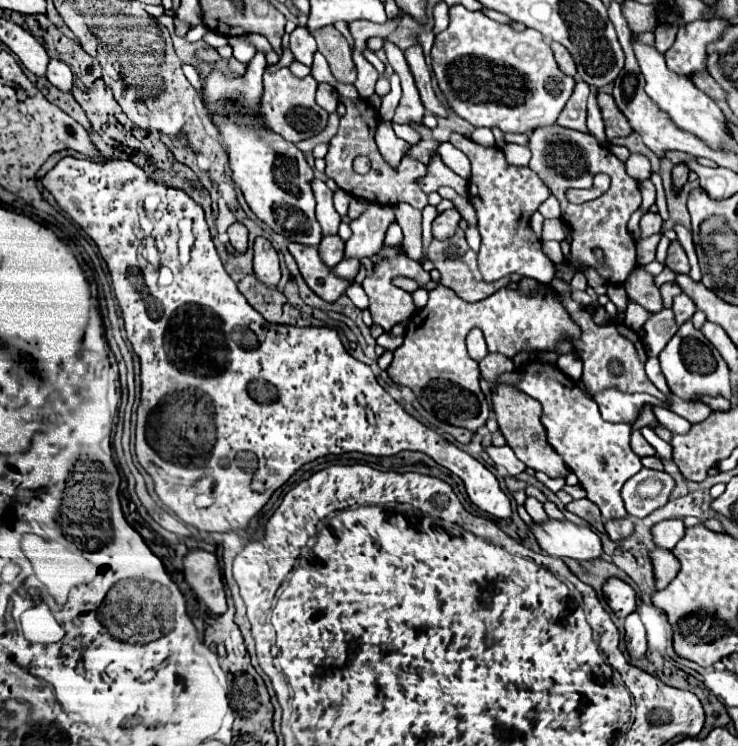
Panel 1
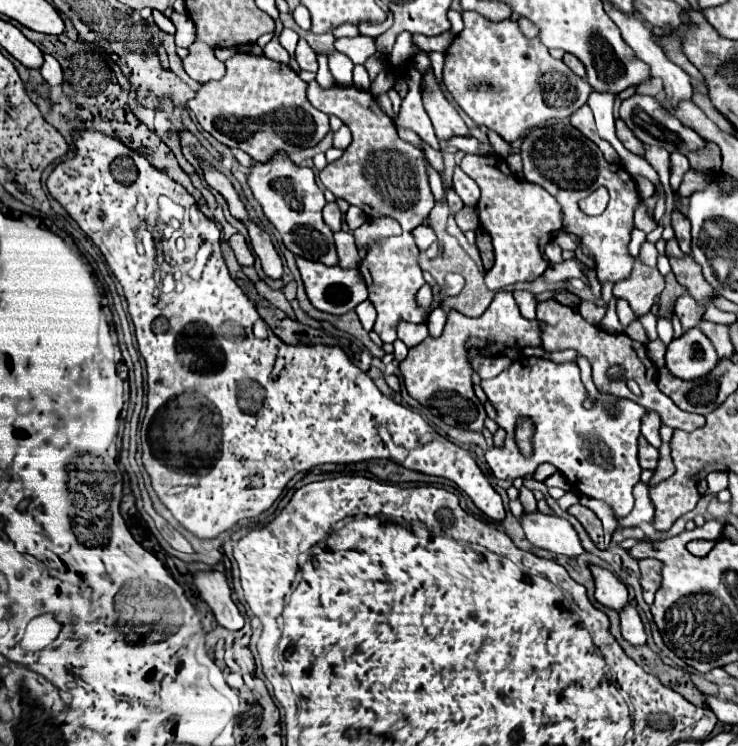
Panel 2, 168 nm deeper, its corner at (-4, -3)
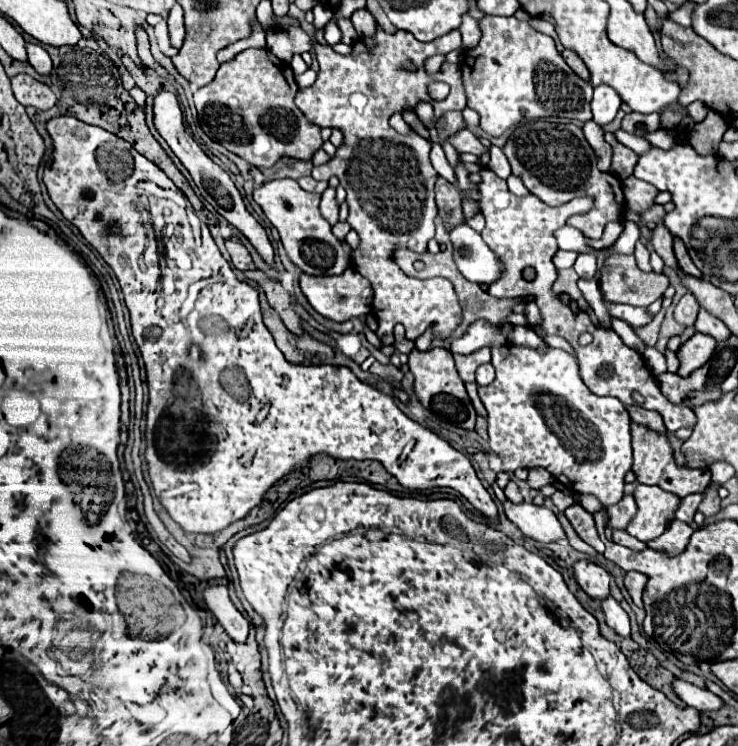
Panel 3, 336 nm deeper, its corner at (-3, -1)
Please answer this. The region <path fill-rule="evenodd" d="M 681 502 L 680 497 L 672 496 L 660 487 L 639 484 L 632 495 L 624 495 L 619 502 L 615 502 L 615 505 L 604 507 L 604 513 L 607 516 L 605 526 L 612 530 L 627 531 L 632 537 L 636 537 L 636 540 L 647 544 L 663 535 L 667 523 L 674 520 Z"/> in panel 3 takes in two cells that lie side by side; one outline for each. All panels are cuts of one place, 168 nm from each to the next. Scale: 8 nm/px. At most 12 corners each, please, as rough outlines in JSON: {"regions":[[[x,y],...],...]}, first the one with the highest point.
{"regions":[[[635,487],[624,531],[646,544],[663,535],[682,502],[660,487]],[[624,495],[615,505],[604,507],[605,526],[624,530],[635,516],[632,495]]]}

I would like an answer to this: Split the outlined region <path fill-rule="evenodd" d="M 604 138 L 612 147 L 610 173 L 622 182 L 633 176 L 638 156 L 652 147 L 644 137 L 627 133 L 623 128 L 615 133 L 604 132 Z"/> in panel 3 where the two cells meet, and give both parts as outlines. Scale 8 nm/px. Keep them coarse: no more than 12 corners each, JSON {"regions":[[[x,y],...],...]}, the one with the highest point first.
{"regions":[[[623,128],[614,134],[619,143],[637,156],[652,147],[644,137],[627,133]],[[604,132],[612,147],[610,173],[619,181],[633,176],[637,154]]]}

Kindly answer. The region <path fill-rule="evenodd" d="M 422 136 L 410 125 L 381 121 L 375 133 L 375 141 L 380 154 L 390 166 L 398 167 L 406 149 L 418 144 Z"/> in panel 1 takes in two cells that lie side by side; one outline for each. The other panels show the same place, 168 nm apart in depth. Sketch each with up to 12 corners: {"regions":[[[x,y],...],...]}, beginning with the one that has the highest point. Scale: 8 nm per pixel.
{"regions":[[[381,121],[375,133],[380,154],[398,167],[410,144],[401,140],[390,121]],[[393,123],[396,136],[414,146],[423,138],[410,125]]]}

